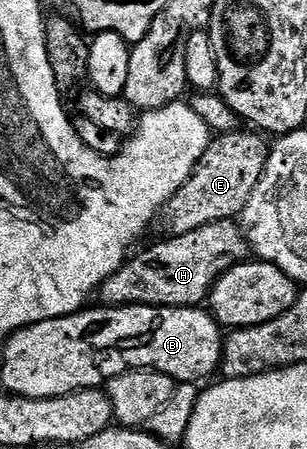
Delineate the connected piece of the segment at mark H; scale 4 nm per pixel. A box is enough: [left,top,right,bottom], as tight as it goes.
[99,220,250,307]

